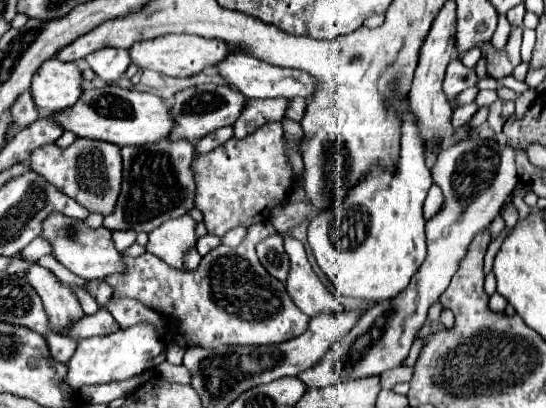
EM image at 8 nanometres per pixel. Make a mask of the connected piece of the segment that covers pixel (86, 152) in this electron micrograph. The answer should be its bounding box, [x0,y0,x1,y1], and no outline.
[30,138,122,216]

